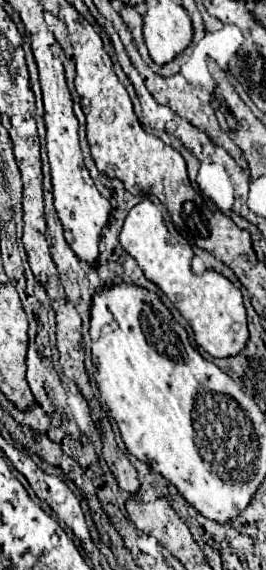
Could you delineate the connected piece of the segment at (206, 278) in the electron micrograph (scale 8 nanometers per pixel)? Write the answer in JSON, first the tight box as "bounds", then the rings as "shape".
{"bounds":[120,201,248,357],"shape":[[[142,201],[130,209],[124,227],[120,231],[122,247],[136,259],[144,275],[158,285],[180,315],[190,323],[196,343],[212,357],[238,355],[248,341],[246,309],[242,305],[242,293],[224,275],[208,269],[202,275],[192,273],[190,261],[194,257],[188,243],[178,243],[166,229],[160,209],[152,201]]]}

